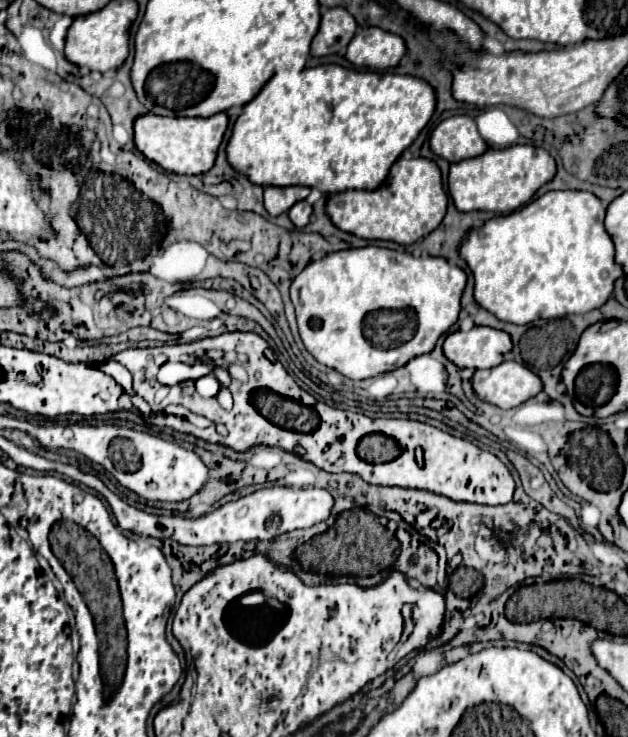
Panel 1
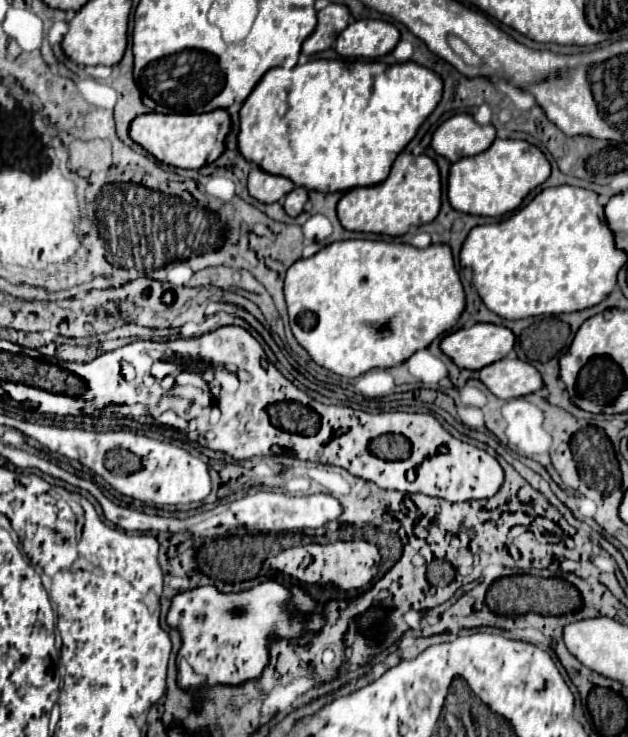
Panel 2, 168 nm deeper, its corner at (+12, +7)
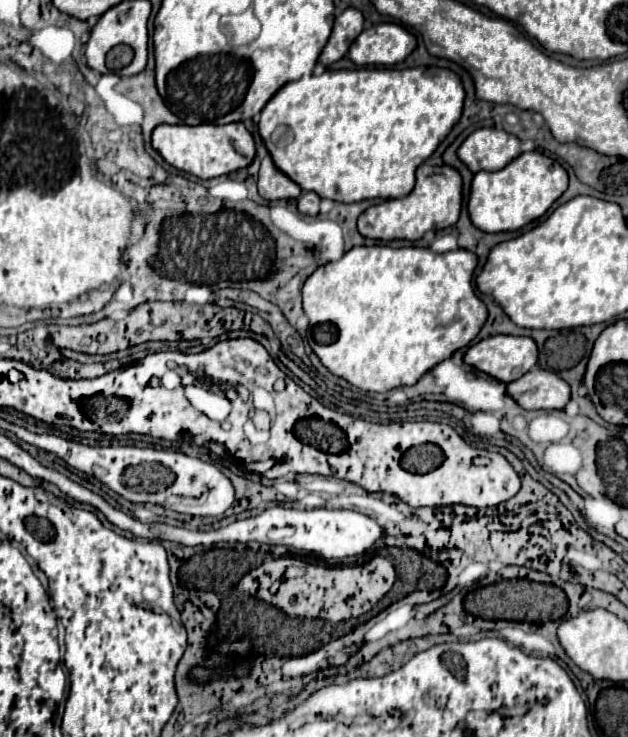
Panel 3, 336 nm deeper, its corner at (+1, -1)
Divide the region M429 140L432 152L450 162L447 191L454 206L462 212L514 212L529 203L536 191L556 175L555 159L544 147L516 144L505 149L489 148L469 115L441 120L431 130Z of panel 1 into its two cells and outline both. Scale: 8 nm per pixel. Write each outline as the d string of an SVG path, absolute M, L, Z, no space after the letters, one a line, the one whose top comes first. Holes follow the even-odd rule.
M455 115L441 120L429 136L432 152L450 163L480 156L489 147L477 132L469 115Z
M516 144L505 149L488 148L484 153L480 153L480 156L450 163L447 191L457 210L462 212L485 210L505 215L529 203L536 191L556 175L556 167L555 159L544 147Z

